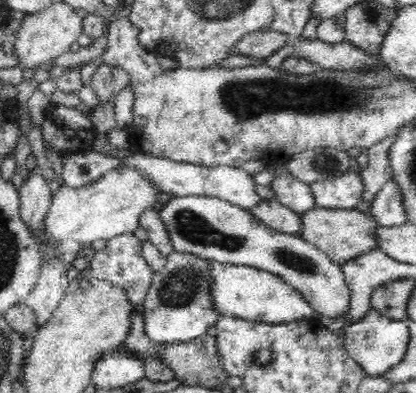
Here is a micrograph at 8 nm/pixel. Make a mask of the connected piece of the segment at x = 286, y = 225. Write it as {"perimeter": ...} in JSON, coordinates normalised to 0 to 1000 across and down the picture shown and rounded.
{"perimeter":[[[630,509],[596,537],[666,590],[721,595],[726,560],[719,542],[680,524],[668,509]]]}

